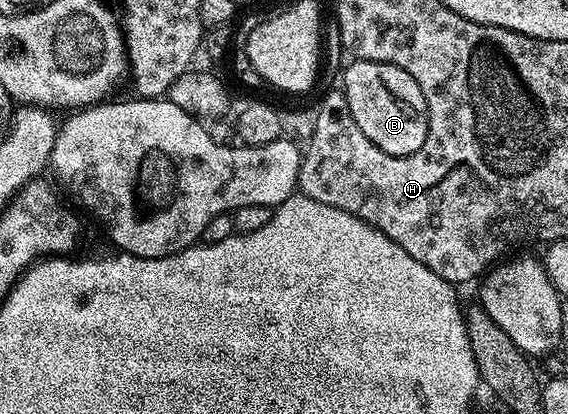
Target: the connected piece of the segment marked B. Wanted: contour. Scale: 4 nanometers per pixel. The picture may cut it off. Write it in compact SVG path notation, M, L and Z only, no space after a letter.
M350 60L345 69L345 108L349 109L350 117L358 124L363 135L371 140L380 150L394 157L406 157L423 147L429 134L429 108L423 99L423 91L415 79L407 71L382 61Z

